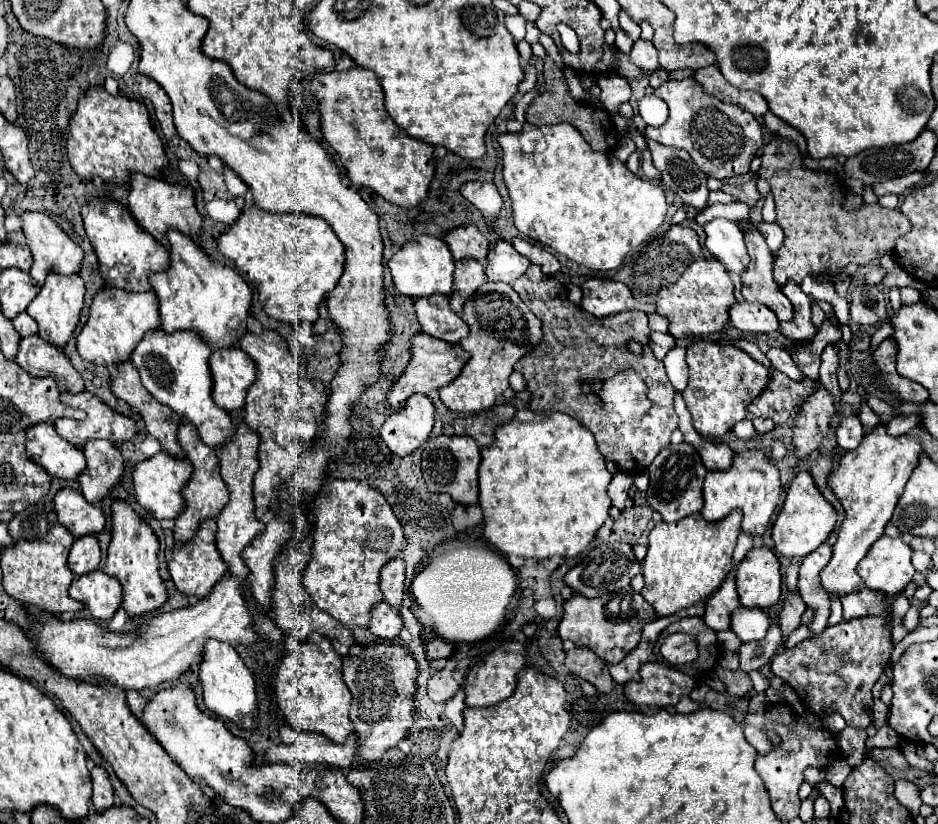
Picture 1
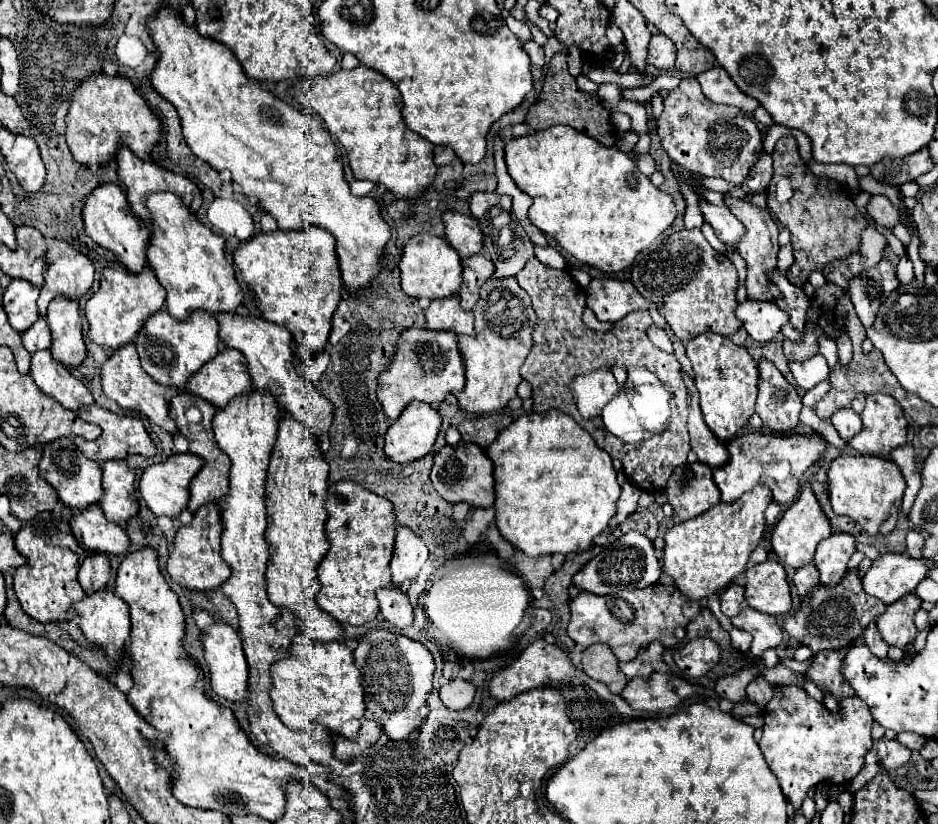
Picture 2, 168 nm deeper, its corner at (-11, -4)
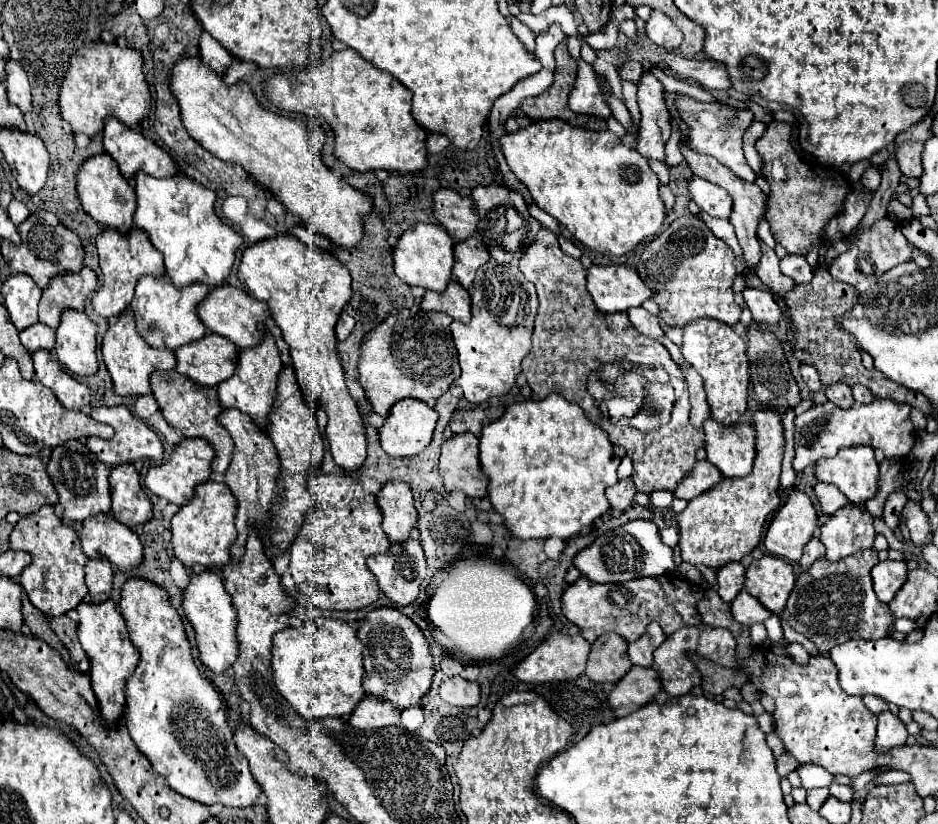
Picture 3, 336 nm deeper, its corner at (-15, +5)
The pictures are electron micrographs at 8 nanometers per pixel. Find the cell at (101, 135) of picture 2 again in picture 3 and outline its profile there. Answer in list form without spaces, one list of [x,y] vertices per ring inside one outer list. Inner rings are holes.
[[[103,41],[89,43],[81,55],[73,55],[69,59],[69,69],[65,71],[65,79],[59,89],[63,119],[75,133],[85,133],[89,137],[103,131],[103,119],[107,115],[115,115],[127,127],[137,125],[149,113],[151,105],[149,85],[141,67],[143,57],[133,47],[119,47],[115,43],[107,45]]]

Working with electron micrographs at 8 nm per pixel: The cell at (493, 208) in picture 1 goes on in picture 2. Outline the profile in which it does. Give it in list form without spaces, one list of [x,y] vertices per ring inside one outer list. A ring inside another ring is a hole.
[[[475,192],[471,196],[471,212],[479,220],[483,236],[485,236],[485,246],[483,252],[493,260],[495,264],[495,274],[493,278],[509,278],[517,276],[523,264],[533,256],[533,244],[529,242],[525,230],[519,226],[519,222],[513,222],[511,214],[511,198],[501,196],[497,192]]]

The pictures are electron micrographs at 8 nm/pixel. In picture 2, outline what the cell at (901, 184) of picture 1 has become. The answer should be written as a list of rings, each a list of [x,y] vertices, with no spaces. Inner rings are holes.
[[[877,194],[877,196],[873,196],[873,198],[869,200],[867,212],[869,212],[879,224],[883,224],[883,226],[891,226],[891,224],[897,222],[897,214],[895,214],[891,202],[889,202],[885,196],[881,196],[881,194]]]

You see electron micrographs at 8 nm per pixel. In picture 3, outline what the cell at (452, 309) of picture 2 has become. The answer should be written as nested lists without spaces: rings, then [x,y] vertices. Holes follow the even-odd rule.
[[[451,279],[445,291],[427,291],[421,301],[423,311],[441,311],[449,317],[469,323],[471,321],[471,299],[465,287],[461,287],[457,281]]]

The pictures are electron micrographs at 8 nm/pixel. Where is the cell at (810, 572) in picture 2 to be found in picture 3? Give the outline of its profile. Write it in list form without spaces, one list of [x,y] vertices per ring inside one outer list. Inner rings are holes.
[[[811,537],[811,541],[803,547],[803,557],[799,563],[803,565],[803,571],[807,571],[815,559],[823,559],[823,557],[825,557],[823,543],[819,541],[819,537]]]

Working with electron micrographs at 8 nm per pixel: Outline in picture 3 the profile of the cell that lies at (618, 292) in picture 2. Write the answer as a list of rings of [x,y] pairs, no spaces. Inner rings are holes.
[[[591,265],[587,289],[603,313],[619,313],[631,307],[641,307],[653,293],[639,279],[637,271],[627,265]]]

